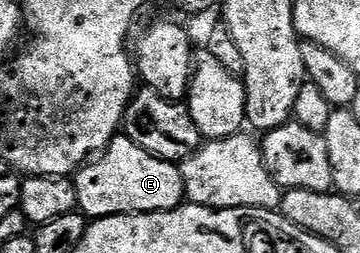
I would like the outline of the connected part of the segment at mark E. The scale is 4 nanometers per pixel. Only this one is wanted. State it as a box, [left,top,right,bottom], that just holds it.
[75,136,186,220]

